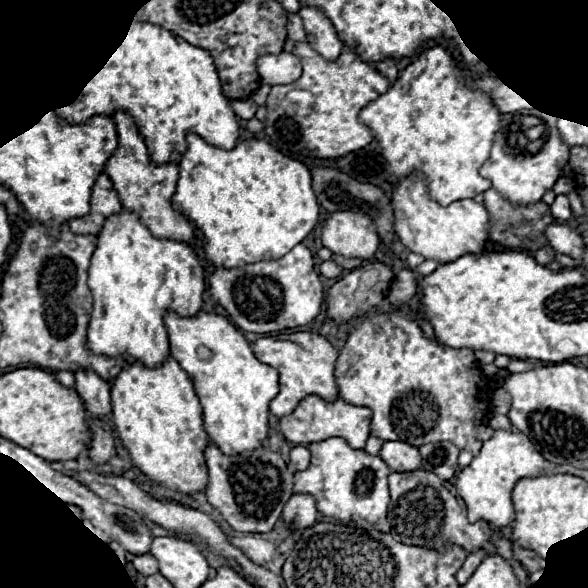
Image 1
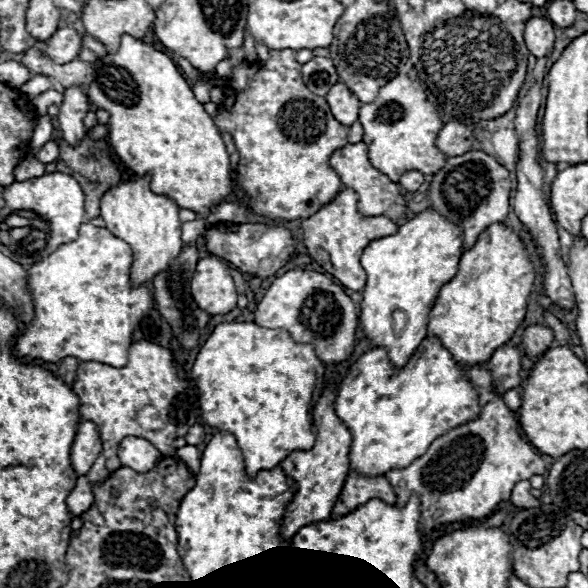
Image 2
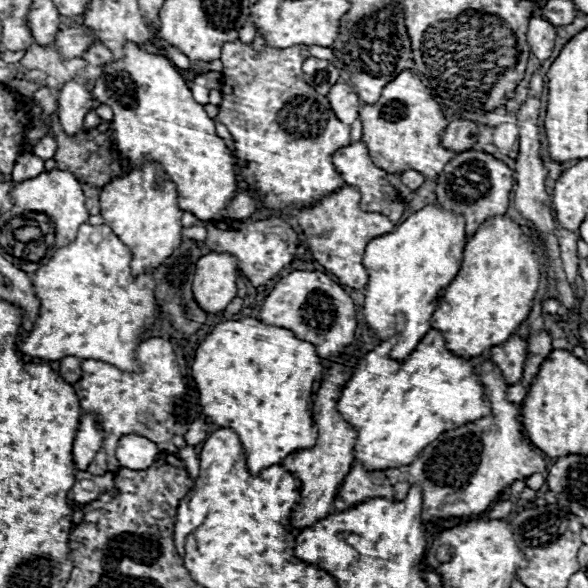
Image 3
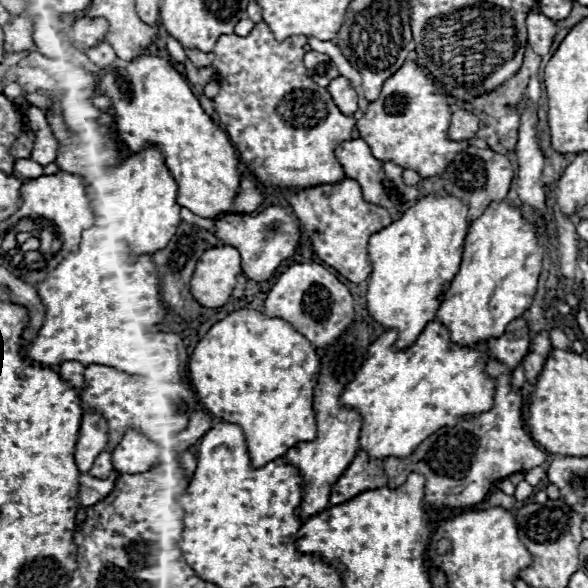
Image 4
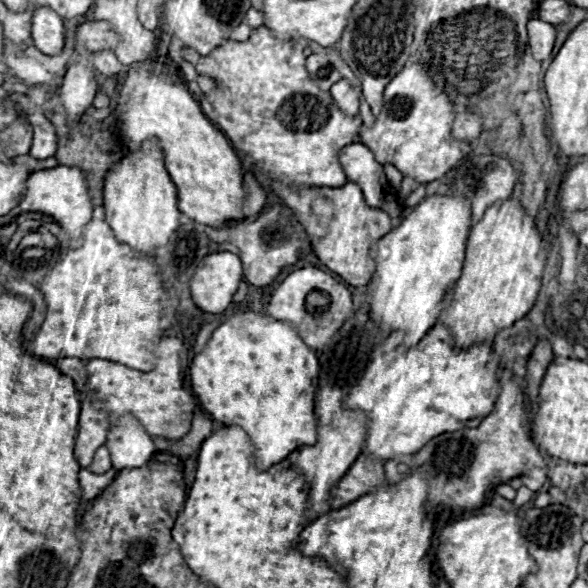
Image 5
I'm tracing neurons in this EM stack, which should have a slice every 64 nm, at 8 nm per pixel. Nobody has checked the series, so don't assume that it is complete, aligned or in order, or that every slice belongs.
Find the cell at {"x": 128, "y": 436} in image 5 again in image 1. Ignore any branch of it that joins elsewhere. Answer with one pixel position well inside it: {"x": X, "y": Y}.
{"x": 273, "y": 70}

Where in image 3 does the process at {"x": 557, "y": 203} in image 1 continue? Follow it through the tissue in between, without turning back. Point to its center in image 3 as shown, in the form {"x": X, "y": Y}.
{"x": 46, "y": 150}

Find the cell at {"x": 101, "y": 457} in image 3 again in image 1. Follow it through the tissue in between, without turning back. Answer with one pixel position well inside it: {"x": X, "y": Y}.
{"x": 294, "y": 29}

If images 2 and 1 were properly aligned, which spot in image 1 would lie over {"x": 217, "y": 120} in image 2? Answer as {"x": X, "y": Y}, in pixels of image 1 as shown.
{"x": 474, "y": 354}

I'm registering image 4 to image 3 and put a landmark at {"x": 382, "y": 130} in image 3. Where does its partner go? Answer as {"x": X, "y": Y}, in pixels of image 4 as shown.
{"x": 381, "y": 125}

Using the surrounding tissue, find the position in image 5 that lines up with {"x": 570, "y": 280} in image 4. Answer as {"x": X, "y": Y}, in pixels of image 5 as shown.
{"x": 571, "y": 285}

